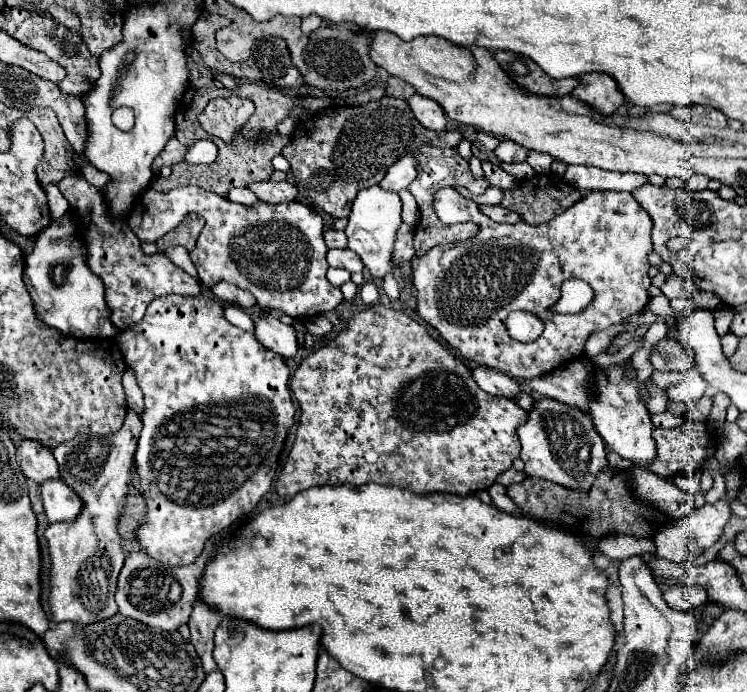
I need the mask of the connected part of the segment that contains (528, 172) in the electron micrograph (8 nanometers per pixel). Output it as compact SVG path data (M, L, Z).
M527 162L520 163L500 163L505 172L512 175L517 180L527 180L535 176L535 171Z

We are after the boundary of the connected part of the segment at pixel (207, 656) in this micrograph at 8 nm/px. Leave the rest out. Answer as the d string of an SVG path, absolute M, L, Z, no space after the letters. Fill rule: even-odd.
M203 601L193 603L193 613L189 619L189 629L191 629L191 643L203 663L205 673L211 673L217 669L215 659L213 659L213 647L215 647L215 629L219 627L221 615L213 611L209 605Z

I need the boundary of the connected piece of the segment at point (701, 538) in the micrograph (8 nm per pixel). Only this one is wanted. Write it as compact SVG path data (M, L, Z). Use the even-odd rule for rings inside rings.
M717 501L713 504L706 503L686 517L671 521L663 529L659 529L659 533L655 533L655 537L653 537L655 545L657 545L657 557L665 557L675 563L687 563L687 553L693 547L709 549L721 537L723 525L729 521L729 517L731 517L731 511L727 507L727 501Z

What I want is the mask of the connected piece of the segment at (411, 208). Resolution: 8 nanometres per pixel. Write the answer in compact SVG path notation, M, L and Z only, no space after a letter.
M403 191L403 193L399 193L399 197L401 197L401 203L403 203L403 221L409 223L409 225L415 225L417 219L419 219L419 209L417 209L413 195L409 191Z

